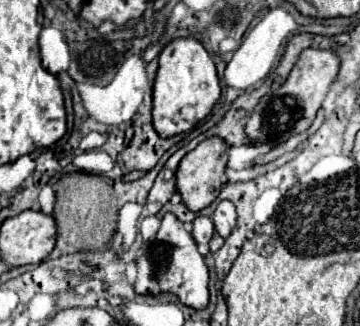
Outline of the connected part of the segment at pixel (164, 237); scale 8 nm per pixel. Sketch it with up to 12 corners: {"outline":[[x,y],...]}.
{"outline":[[174,214],[136,258],[136,294],[208,306],[208,266]]}

